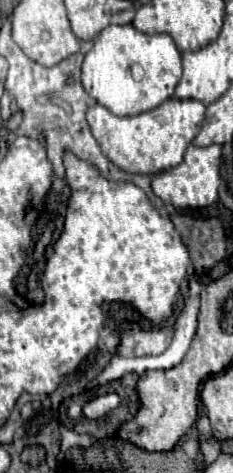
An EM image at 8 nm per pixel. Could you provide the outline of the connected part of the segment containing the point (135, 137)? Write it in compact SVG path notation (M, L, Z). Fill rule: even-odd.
M170 98L158 108L140 116L114 116L104 106L92 106L86 114L94 138L98 140L106 158L130 174L160 174L178 166L184 158L188 144L200 132L206 106L198 100Z

